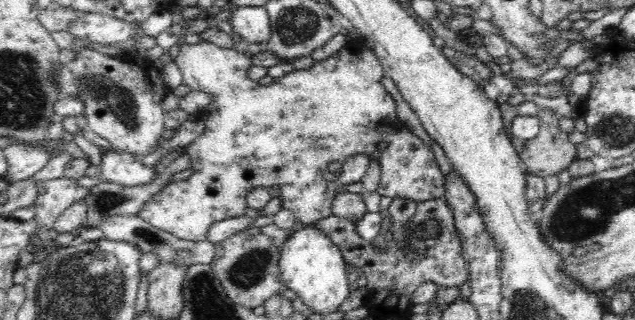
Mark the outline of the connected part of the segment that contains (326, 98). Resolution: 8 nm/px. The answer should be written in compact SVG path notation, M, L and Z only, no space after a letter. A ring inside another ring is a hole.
M201 39L196 44L185 43L181 45L175 62L182 74L182 84L189 86L191 90L206 92L209 96L209 102L198 114L199 116L202 114L207 116L203 133L186 146L186 153L189 154L189 164L192 170L191 175L186 180L175 181L162 188L153 198L147 201L137 214L138 218L145 220L152 226L160 228L160 230L169 232L183 240L203 242L203 240L207 239L209 227L215 224L215 222L221 222L221 220L227 220L227 218L244 216L246 198L249 196L251 190L255 190L255 188L259 188L259 186L269 189L273 188L273 186L277 186L280 192L281 207L291 210L293 215L295 215L295 219L304 225L313 225L315 222L333 215L332 204L336 196L336 186L328 184L328 182L323 179L322 172L327 169L329 162L342 163L345 162L347 158L355 156L355 154L364 154L368 156L370 160L378 158L379 164L381 165L381 174L377 192L381 196L390 196L393 199L396 197L410 198L414 200L415 203L419 203L425 200L441 198L441 196L445 194L445 178L439 169L439 165L437 165L435 161L431 147L427 146L421 138L417 137L417 135L399 119L397 115L397 105L395 105L393 96L381 84L381 78L385 76L382 64L379 62L379 59L376 58L375 53L366 44L354 43L351 44L351 46L345 46L339 50L339 52L335 52L335 55L329 56L329 58L325 58L325 60L319 60L319 62L315 61L308 69L295 69L293 72L289 72L289 74L275 79L270 85L259 85L254 80L249 79L248 68L251 65L250 59L244 54L232 48L221 48L204 39ZM378 144L385 145L384 150L380 153L377 151Z

